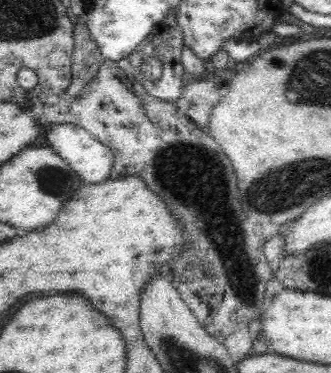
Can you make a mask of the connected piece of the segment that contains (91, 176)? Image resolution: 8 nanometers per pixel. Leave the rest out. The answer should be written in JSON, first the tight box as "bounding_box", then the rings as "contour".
{"bounding_box":[46,124,114,185],"contour":[[[55,124],[46,135],[48,145],[87,185],[96,185],[110,177],[114,154],[103,142],[79,125]]]}

